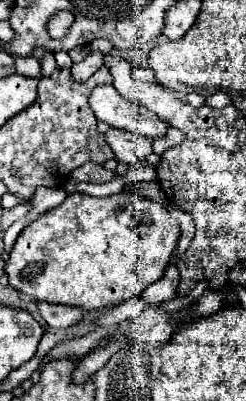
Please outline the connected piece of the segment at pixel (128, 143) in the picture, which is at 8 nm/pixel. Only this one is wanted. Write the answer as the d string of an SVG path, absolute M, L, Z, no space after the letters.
M110 127L104 135L106 135L106 143L114 151L114 159L120 163L136 165L142 163L144 157L150 153L150 139L144 141L142 135L114 127Z

